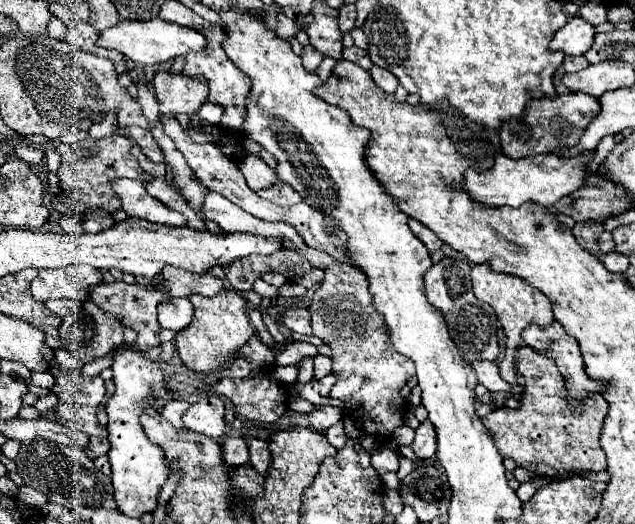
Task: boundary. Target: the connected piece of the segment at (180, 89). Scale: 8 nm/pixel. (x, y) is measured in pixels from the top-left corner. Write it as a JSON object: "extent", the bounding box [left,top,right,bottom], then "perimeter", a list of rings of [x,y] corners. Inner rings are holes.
{"extent":[153,69,207,113],"perimeter":[[[161,69],[153,77],[153,93],[159,101],[161,113],[195,113],[207,101],[207,83],[203,77],[187,77],[183,73],[171,73]]]}

